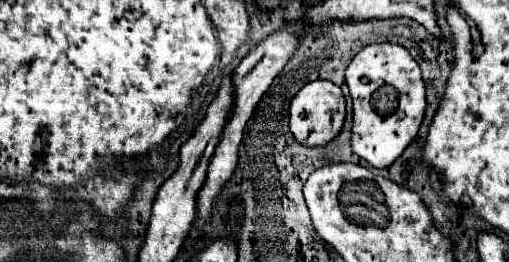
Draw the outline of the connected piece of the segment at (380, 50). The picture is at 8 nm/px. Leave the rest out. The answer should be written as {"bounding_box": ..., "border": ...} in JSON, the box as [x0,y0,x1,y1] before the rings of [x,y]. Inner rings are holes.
{"bounding_box":[345,43,425,167],"border":[[[371,43],[353,57],[345,79],[353,99],[353,151],[373,167],[389,167],[413,141],[423,121],[425,85],[421,69],[401,45]]]}

